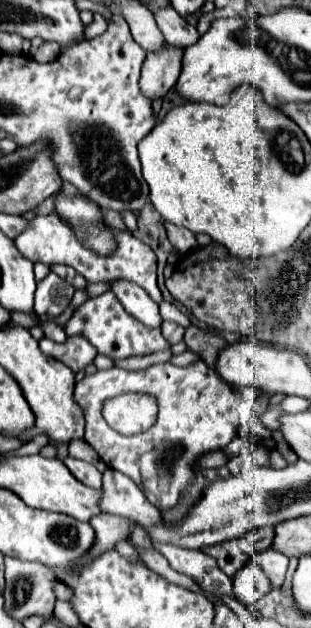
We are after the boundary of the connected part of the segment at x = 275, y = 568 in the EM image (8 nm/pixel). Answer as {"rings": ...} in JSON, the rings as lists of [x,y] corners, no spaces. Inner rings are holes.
{"rings":[[[268,548],[256,556],[256,562],[262,566],[262,570],[272,580],[274,588],[280,588],[284,582],[284,574],[288,570],[288,556],[284,556],[280,550]]]}

